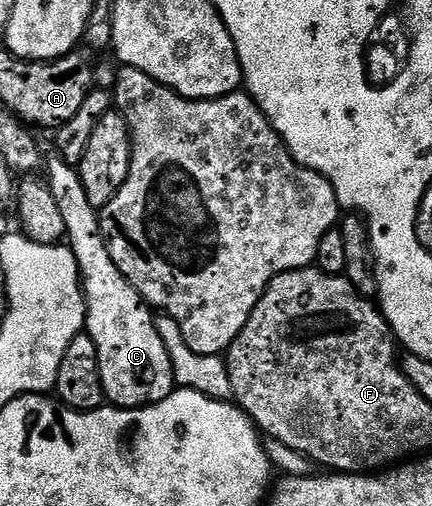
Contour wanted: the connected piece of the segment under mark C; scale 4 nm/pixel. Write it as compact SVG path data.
M54 153L44 163L44 175L52 189L52 197L56 197L56 206L64 213L66 239L71 253L76 257L78 274L82 277L82 289L86 296L86 325L85 334L96 341L96 353L100 361L100 381L107 400L113 406L123 409L137 409L149 407L152 403L159 403L169 397L176 384L172 361L168 357L168 349L164 349L164 341L160 337L156 326L156 315L148 306L142 294L134 288L116 269L116 261L112 261L112 253L108 253L106 239L102 235L102 220L99 212L88 201L88 193L84 193L84 181L78 176L78 168L73 163L62 159Z

